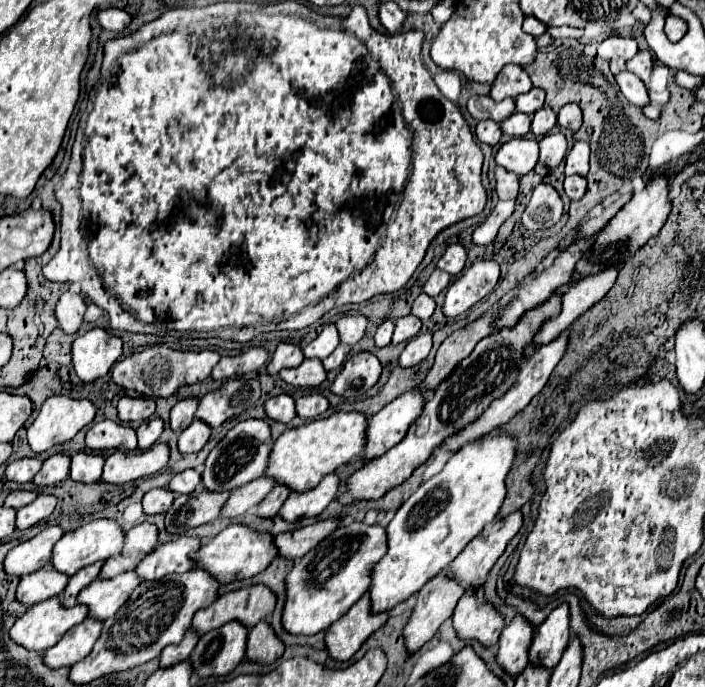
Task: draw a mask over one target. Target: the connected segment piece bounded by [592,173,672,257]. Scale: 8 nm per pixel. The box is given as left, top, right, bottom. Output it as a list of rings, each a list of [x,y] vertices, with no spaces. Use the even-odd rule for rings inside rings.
[[[664,173],[652,175],[648,185],[640,193],[634,193],[632,199],[616,213],[616,217],[598,233],[598,243],[596,243],[592,257],[596,257],[602,249],[606,249],[612,241],[628,241],[630,243],[628,251],[630,251],[630,255],[634,255],[634,251],[638,247],[642,247],[650,237],[654,237],[666,223],[666,217],[672,209],[672,203],[668,199],[668,187],[670,187],[670,181]]]

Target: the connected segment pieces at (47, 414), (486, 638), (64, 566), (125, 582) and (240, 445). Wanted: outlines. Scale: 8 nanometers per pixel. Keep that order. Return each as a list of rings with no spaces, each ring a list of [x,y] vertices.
[[[54,395],[44,401],[38,417],[28,427],[28,445],[34,453],[44,453],[54,445],[70,441],[84,425],[92,423],[94,415],[96,415],[96,407],[88,399],[70,399],[70,397]]]
[[[482,591],[478,593],[464,593],[464,597],[458,601],[456,605],[456,611],[454,611],[454,629],[456,629],[456,635],[460,639],[474,639],[478,643],[482,643],[484,647],[490,647],[490,645],[496,645],[498,639],[500,639],[500,633],[504,629],[504,617],[488,603],[484,603],[482,607],[478,607],[478,595],[482,595]]]
[[[96,519],[86,523],[84,527],[64,533],[60,537],[60,541],[54,545],[54,553],[50,559],[52,569],[58,569],[60,573],[66,573],[68,577],[72,577],[76,571],[80,571],[82,567],[88,567],[96,561],[106,561],[114,555],[118,555],[122,551],[124,545],[124,531],[116,525],[116,521],[112,519]]]
[[[134,571],[120,573],[114,579],[94,579],[86,589],[78,593],[76,603],[88,607],[90,619],[106,621],[116,613],[120,605],[124,605],[138,583],[140,579]]]
[[[248,419],[232,427],[226,437],[210,451],[204,471],[202,471],[202,485],[204,489],[212,489],[212,493],[234,491],[248,481],[254,481],[264,475],[266,461],[270,455],[270,427],[264,419]]]

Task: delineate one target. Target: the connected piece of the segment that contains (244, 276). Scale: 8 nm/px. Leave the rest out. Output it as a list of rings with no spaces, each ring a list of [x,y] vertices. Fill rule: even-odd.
[[[282,1],[274,5],[214,3],[204,9],[172,9],[160,15],[158,19],[142,25],[134,35],[106,41],[102,69],[110,69],[116,57],[120,53],[124,55],[112,65],[110,75],[98,89],[98,97],[81,115],[68,169],[60,181],[60,187],[56,187],[56,199],[62,205],[60,249],[52,257],[52,261],[42,267],[42,275],[48,281],[56,281],[56,283],[80,283],[82,295],[108,313],[110,329],[143,333],[142,331],[145,330],[143,323],[152,323],[160,329],[204,332],[211,337],[240,343],[248,342],[258,333],[266,331],[282,331],[282,329],[298,331],[298,329],[310,327],[334,307],[348,305],[348,303],[364,303],[374,295],[400,291],[408,283],[408,279],[414,275],[418,265],[422,263],[432,239],[446,227],[480,215],[486,205],[486,191],[480,179],[484,155],[480,147],[474,143],[470,127],[464,121],[460,109],[438,91],[430,71],[424,67],[420,57],[422,39],[424,39],[422,31],[400,31],[398,35],[396,33],[384,35],[374,31],[368,25],[368,17],[366,19],[362,15],[360,17],[350,15],[344,19],[326,17],[312,11],[304,3]],[[234,45],[242,45],[242,51],[252,55],[250,61],[246,61],[246,57],[238,49],[234,49]],[[220,47],[230,47],[230,53],[226,53],[224,57],[218,57]],[[110,293],[118,297],[124,307],[134,311],[142,323],[132,313],[122,309],[118,299],[114,299]]]

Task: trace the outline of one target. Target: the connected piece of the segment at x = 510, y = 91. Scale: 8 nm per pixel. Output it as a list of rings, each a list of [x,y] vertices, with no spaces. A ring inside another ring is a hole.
[[[510,63],[498,73],[494,83],[490,85],[490,97],[494,101],[502,101],[506,97],[514,99],[514,97],[518,97],[530,89],[532,89],[532,83],[530,83],[528,73],[522,67]]]

